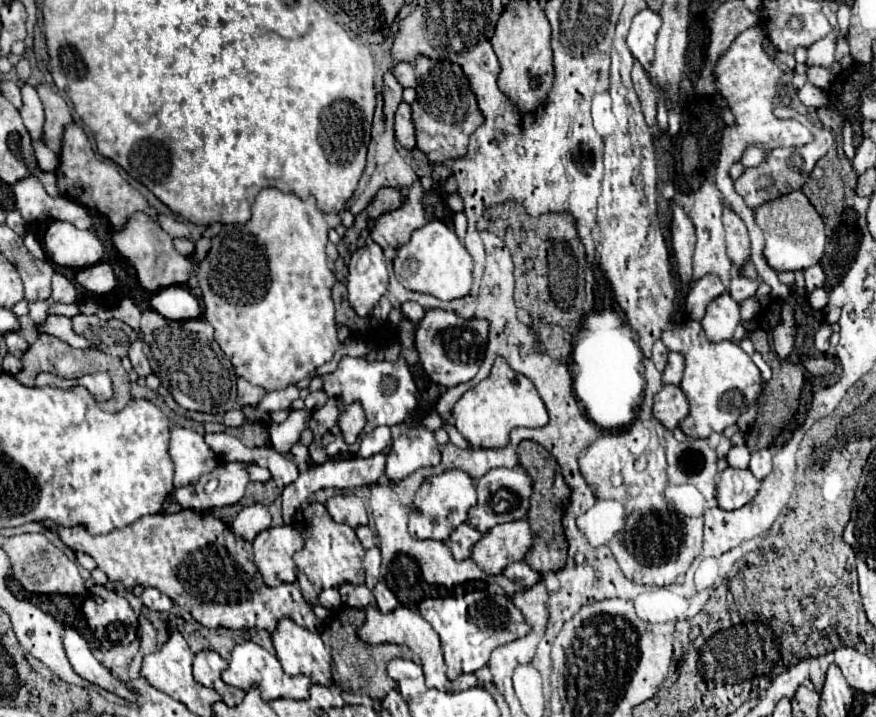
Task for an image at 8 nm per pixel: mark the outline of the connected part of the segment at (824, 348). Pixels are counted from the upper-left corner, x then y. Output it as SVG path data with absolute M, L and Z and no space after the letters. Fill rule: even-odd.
M826 322L826 324L822 324L820 328L818 328L818 332L816 332L816 348L822 352L822 354L826 354L828 352L828 348L830 348L830 334L832 334L832 328L830 328L830 324Z

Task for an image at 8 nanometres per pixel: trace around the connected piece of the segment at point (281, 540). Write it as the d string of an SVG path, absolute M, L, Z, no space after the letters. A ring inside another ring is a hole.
M292 526L260 532L254 540L254 564L268 586L296 582L292 556L304 546L304 538Z

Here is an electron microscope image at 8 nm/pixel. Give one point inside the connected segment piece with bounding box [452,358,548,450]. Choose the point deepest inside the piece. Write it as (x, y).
(485, 414)

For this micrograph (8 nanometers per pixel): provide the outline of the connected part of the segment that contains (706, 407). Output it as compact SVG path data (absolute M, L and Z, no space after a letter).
M686 320L662 334L662 342L668 350L684 356L684 378L682 392L690 402L690 414L680 422L686 436L708 438L714 432L722 432L726 426L736 424L736 420L756 402L762 392L760 370L752 358L732 340L710 342L696 320Z

